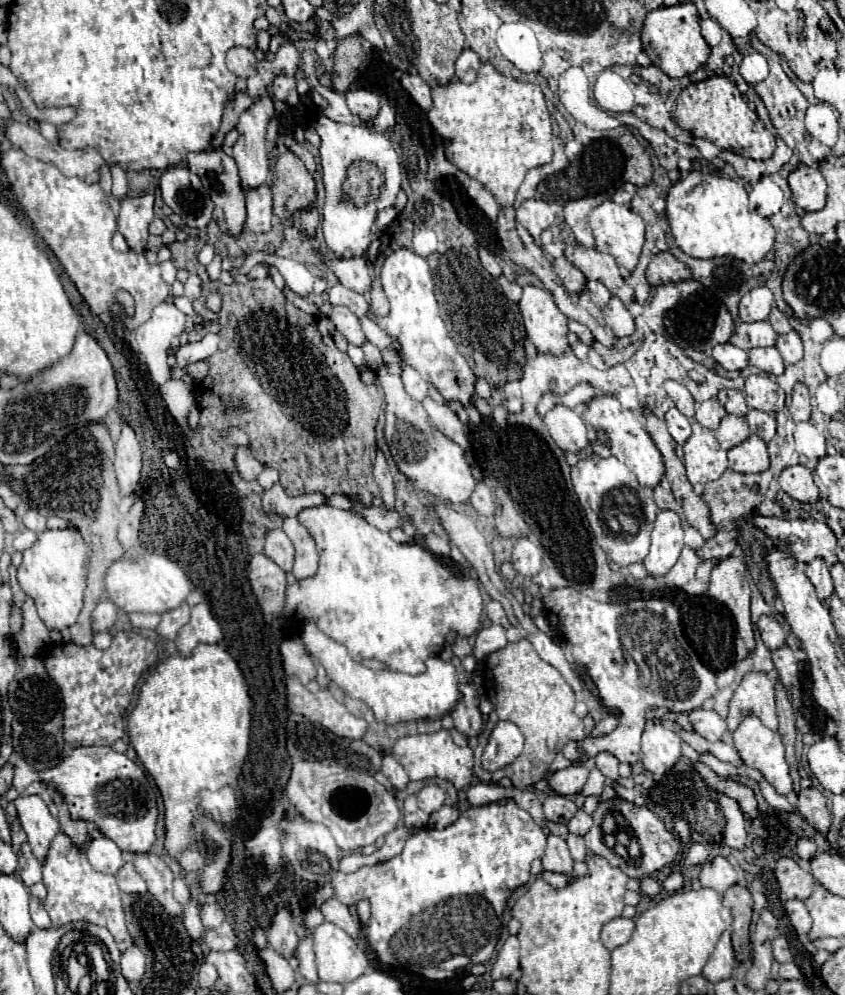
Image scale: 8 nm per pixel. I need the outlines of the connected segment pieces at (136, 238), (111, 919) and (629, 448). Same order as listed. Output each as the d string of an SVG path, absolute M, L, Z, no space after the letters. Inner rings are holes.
M143 195L143 197L127 197L121 201L119 211L119 231L123 233L129 251L145 253L145 241L147 241L147 227L155 218L155 195Z
M59 833L53 839L49 855L43 861L43 883L47 887L47 899L43 903L53 921L53 927L63 927L73 921L85 921L107 927L115 937L121 953L129 945L133 945L133 939L125 927L121 889L117 887L117 879L113 875L103 875L95 871L87 861L85 849L75 847L69 837L65 837L65 833Z
M609 395L595 397L587 405L583 421L587 425L587 437L591 441L591 447L597 455L617 457L621 463L625 463L637 475L639 485L643 485L643 487L653 489L655 485L661 483L661 479L665 475L665 465L663 465L663 457L661 457L659 449L655 447L653 439L645 431L641 419L635 413L631 413L629 409L621 407L621 403L615 397L609 397Z

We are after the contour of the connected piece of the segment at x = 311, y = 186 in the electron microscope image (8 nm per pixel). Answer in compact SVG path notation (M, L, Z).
M283 151L273 165L273 213L289 221L293 213L311 209L315 203L315 181L303 161Z

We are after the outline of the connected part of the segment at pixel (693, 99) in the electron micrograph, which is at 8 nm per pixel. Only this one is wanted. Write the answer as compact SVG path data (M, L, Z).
M715 75L699 83L689 83L677 97L673 119L681 129L709 139L719 149L731 149L749 159L769 159L775 151L775 137L765 129L757 113L747 107L747 101L727 77Z

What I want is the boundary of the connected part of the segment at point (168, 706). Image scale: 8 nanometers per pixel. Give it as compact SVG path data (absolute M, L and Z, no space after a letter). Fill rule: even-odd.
M197 645L191 657L167 657L155 667L141 687L139 701L129 715L127 727L131 745L147 773L157 783L165 803L165 853L175 857L185 871L201 873L199 889L203 893L219 893L231 861L231 837L225 823L215 823L211 817L201 813L199 793L203 789L219 791L221 787L233 785L239 779L249 753L251 699L237 661L221 645Z

